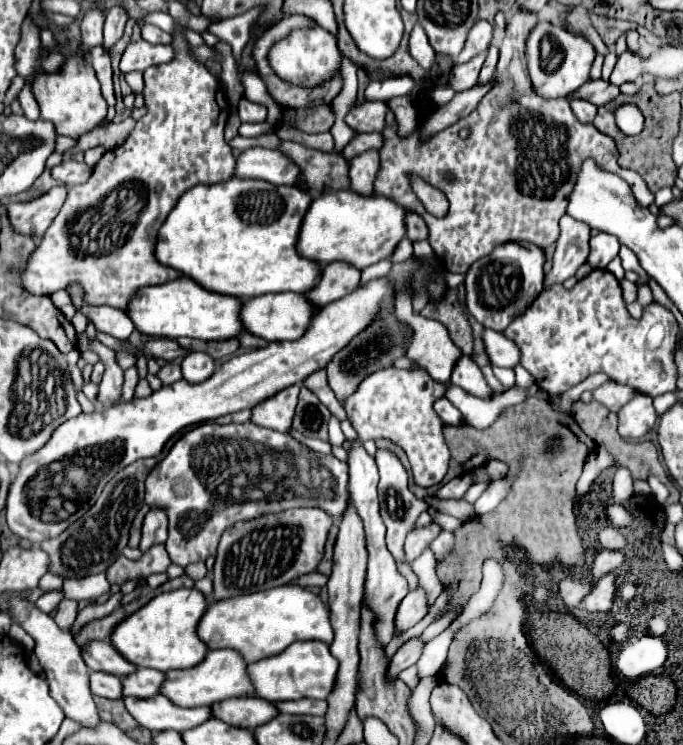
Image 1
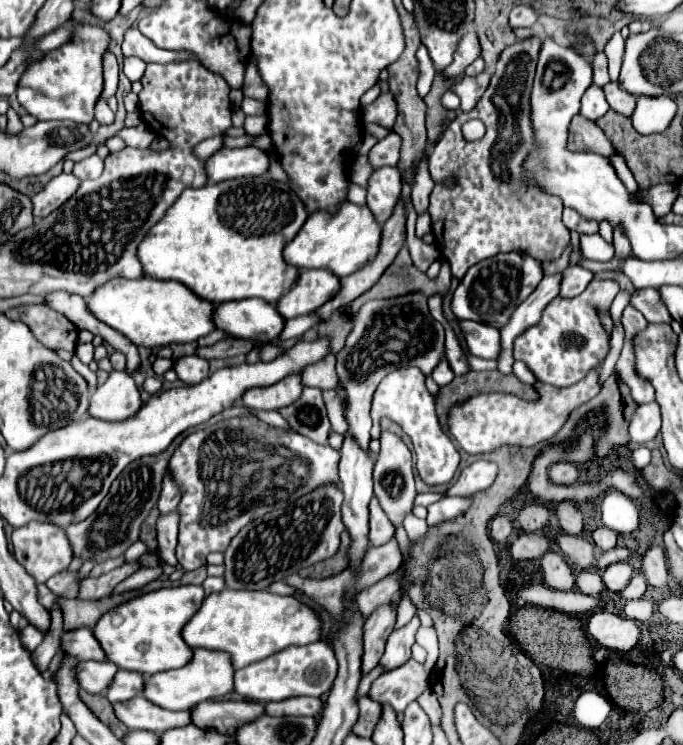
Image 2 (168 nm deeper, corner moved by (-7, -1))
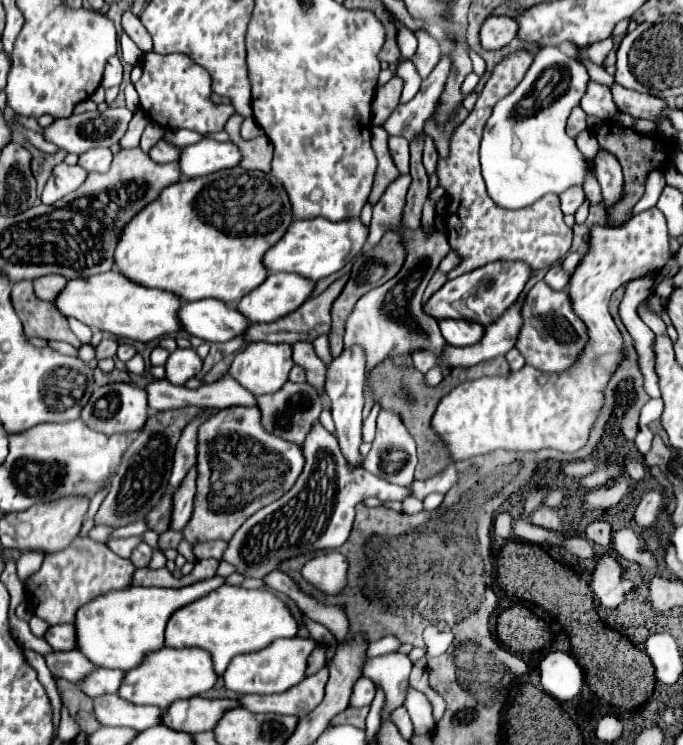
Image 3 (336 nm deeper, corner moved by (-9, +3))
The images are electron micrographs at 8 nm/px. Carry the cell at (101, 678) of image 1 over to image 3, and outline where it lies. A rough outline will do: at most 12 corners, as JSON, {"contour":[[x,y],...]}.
{"contour":[[77,650],[43,656],[51,674],[77,682],[95,666]]}

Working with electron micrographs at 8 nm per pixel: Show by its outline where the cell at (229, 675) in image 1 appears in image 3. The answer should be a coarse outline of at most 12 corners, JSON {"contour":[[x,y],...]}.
{"contour":[[193,648],[147,652],[117,690],[131,704],[167,708],[217,682]]}

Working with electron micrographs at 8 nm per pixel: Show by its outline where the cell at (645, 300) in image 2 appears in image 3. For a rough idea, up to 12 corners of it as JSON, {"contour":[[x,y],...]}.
{"contour":[[639,306],[639,314],[649,324],[649,328],[663,336],[667,326],[663,320],[649,312],[645,306]]}

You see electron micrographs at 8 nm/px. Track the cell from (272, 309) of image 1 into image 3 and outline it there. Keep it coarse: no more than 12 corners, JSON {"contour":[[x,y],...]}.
{"contour":[[221,300],[187,302],[179,328],[205,342],[227,342],[247,320]]}

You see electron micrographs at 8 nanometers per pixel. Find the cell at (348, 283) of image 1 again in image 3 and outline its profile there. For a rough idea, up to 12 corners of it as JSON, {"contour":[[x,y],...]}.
{"contour":[[269,274],[237,302],[249,324],[275,322],[303,304],[315,282]]}

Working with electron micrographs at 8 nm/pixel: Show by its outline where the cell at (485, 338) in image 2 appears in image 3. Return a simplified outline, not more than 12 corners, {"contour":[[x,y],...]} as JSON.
{"contour":[[441,320],[443,338],[471,346],[483,338],[483,326],[469,320]]}

